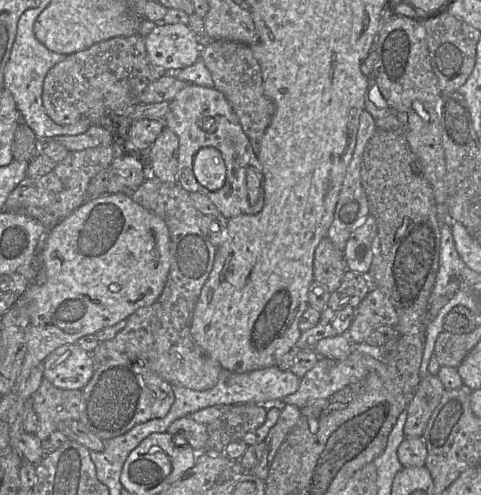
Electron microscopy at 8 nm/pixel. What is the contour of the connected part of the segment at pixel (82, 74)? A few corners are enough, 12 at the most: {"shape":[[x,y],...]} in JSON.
{"shape":[[139,33],[55,64],[42,102],[58,125],[139,104],[167,71]]}

